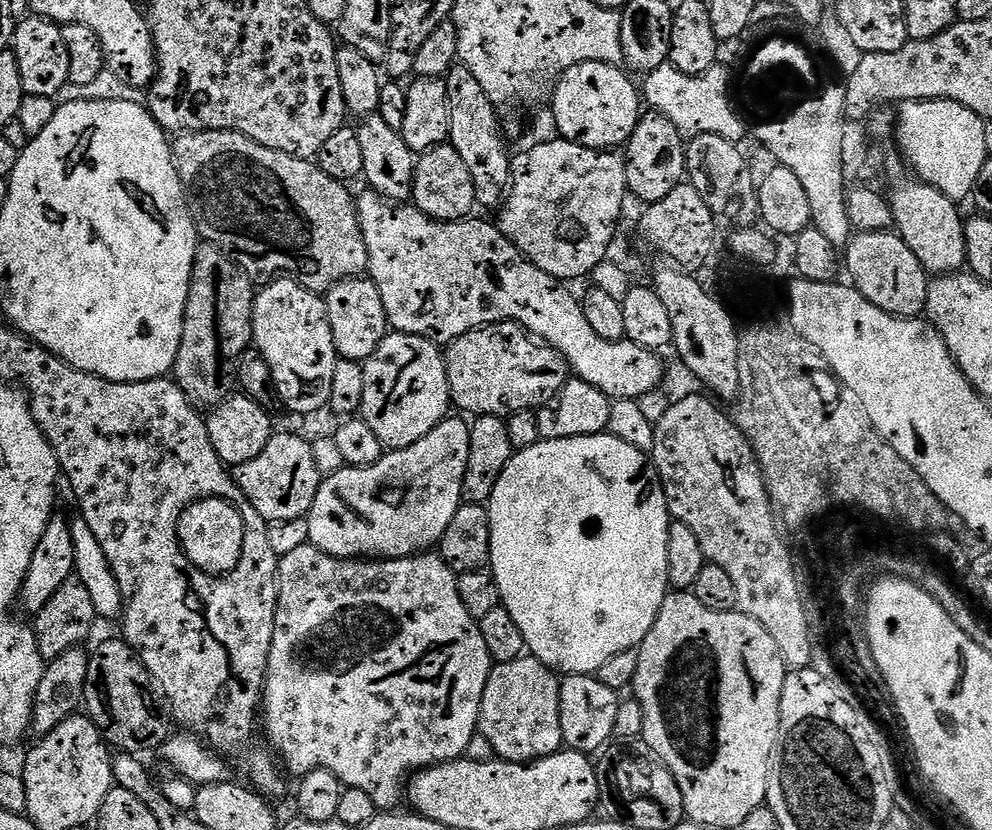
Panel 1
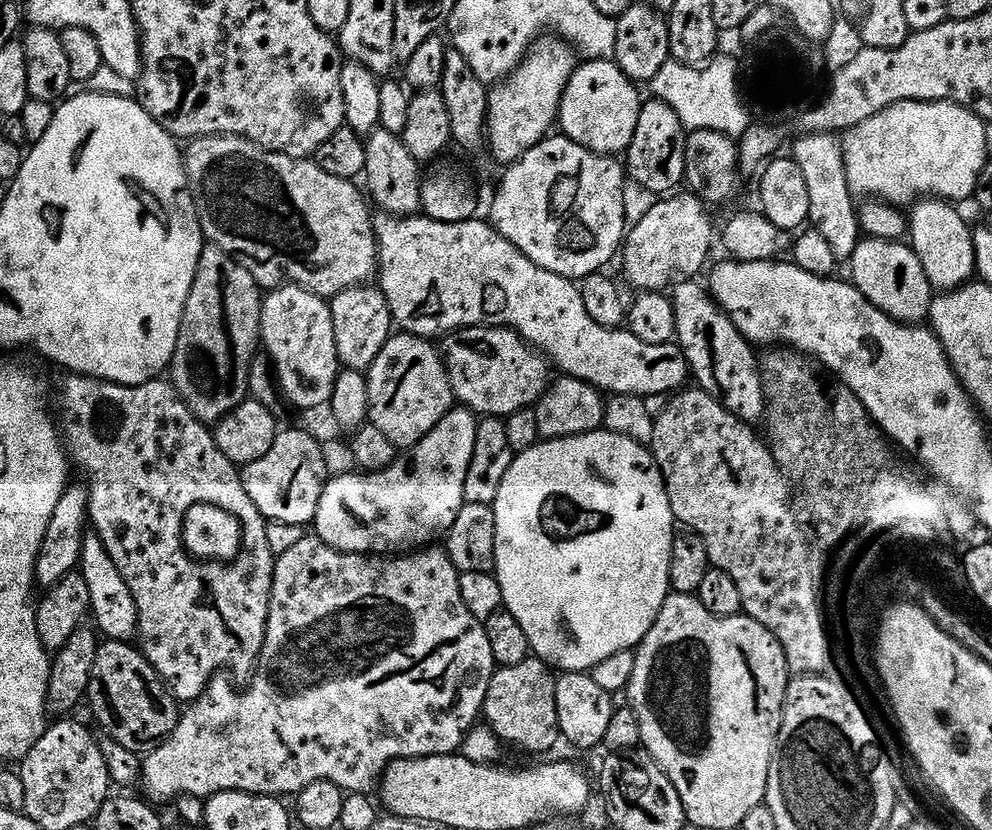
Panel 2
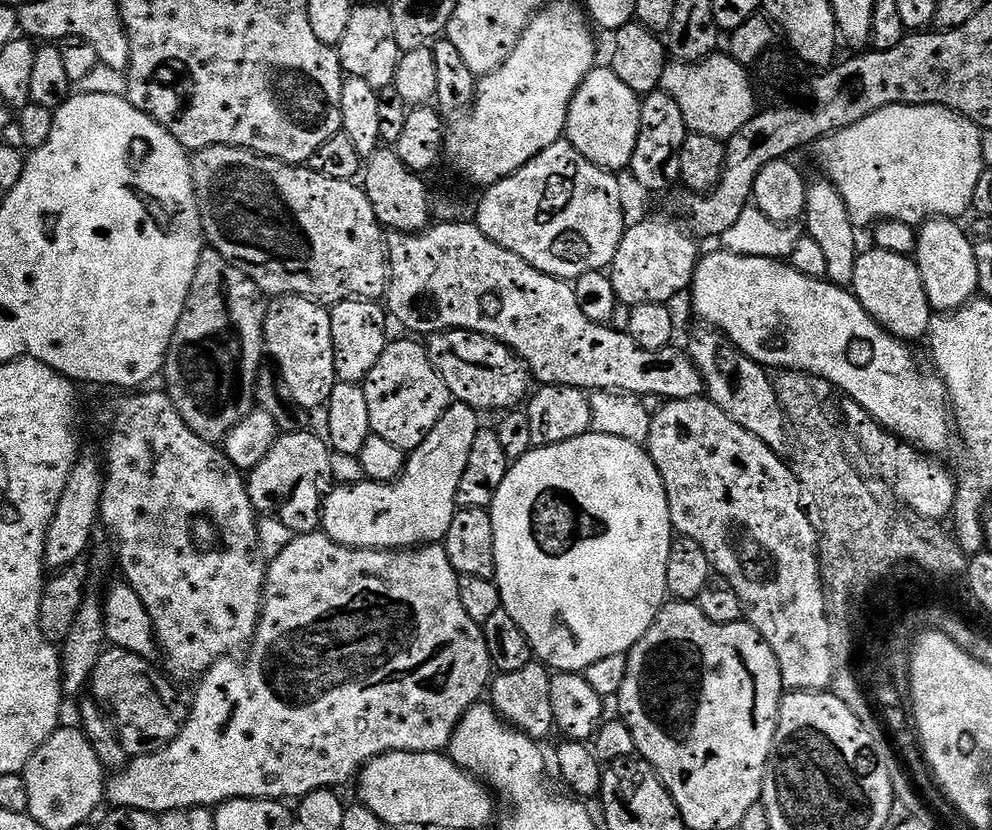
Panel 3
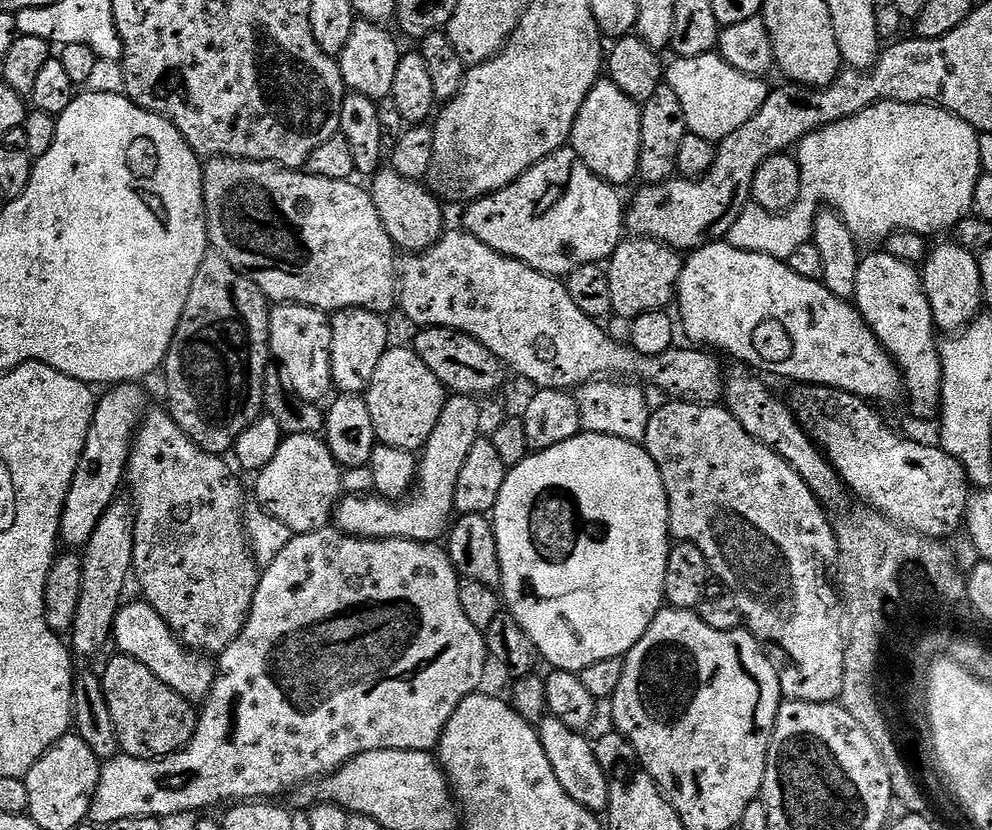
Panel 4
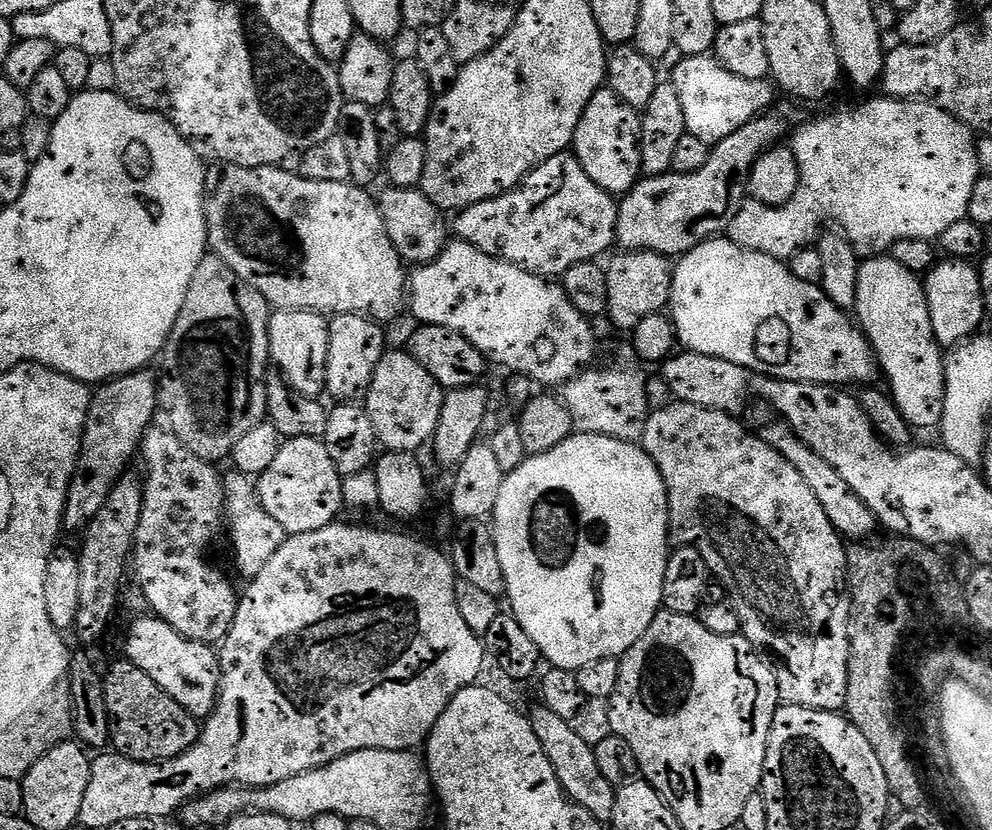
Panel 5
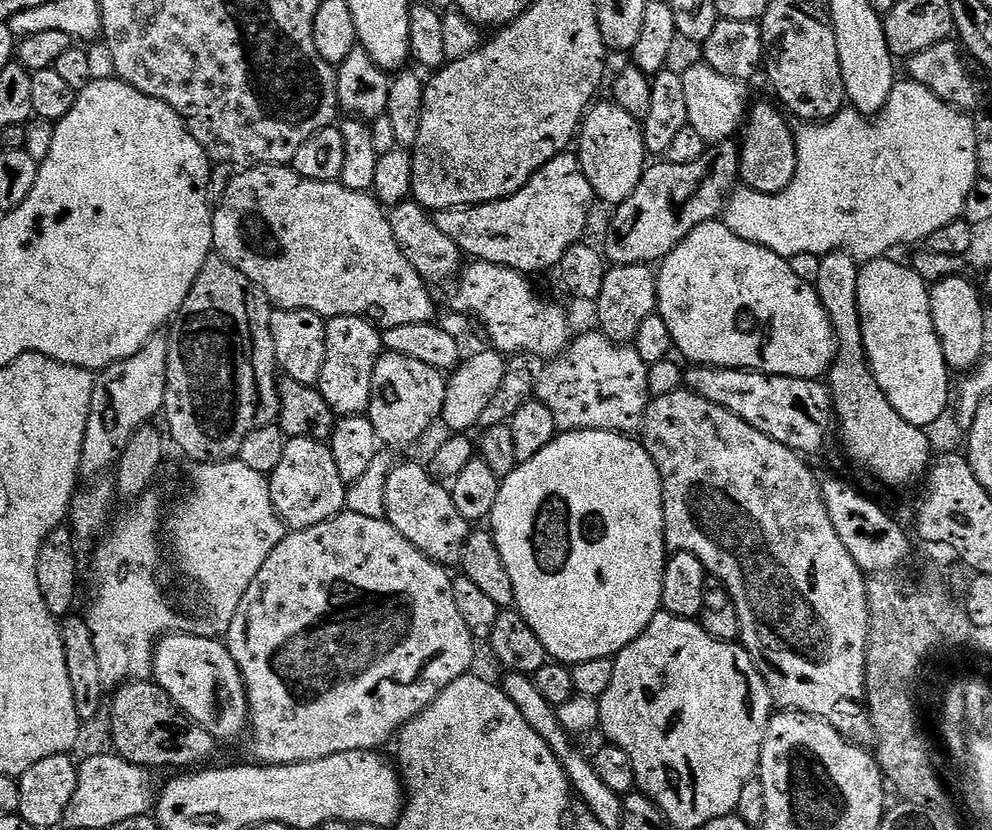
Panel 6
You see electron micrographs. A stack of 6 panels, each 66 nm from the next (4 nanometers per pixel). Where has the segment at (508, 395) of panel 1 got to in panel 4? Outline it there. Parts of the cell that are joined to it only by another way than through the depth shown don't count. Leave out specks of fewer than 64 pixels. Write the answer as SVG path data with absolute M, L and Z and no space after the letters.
M421 327L416 336L414 350L426 366L444 383L449 393L469 398L481 398L496 392L504 384L505 365L482 342L467 336L457 328Z

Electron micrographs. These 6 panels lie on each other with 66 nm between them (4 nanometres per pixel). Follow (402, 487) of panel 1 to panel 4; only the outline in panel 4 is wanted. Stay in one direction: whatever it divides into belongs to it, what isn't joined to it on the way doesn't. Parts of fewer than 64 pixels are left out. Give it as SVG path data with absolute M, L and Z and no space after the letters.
M453 395L445 399L442 418L438 418L438 426L434 426L418 460L418 475L414 481L416 496L394 501L379 494L345 495L334 509L335 526L344 524L345 528L375 538L397 536L405 540L439 541L449 531L454 516L454 486L458 486L462 462L466 462L470 446L474 446L481 435L480 408L476 404L479 403L467 396Z

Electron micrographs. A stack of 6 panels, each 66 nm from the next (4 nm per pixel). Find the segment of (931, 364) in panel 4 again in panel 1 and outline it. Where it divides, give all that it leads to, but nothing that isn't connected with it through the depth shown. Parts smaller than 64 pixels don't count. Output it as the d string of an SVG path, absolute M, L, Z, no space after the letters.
M895 231L855 233L846 245L846 272L852 275L851 283L867 300L893 316L916 318L924 312L929 273Z

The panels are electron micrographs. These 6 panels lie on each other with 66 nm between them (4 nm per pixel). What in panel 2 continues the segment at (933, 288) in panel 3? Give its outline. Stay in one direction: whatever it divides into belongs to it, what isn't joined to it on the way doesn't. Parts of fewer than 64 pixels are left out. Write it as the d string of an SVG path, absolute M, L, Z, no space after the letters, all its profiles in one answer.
M921 198L911 205L908 217L907 239L926 270L926 278L933 289L951 290L969 283L976 272L973 229L968 228L964 216L955 203L939 198Z

